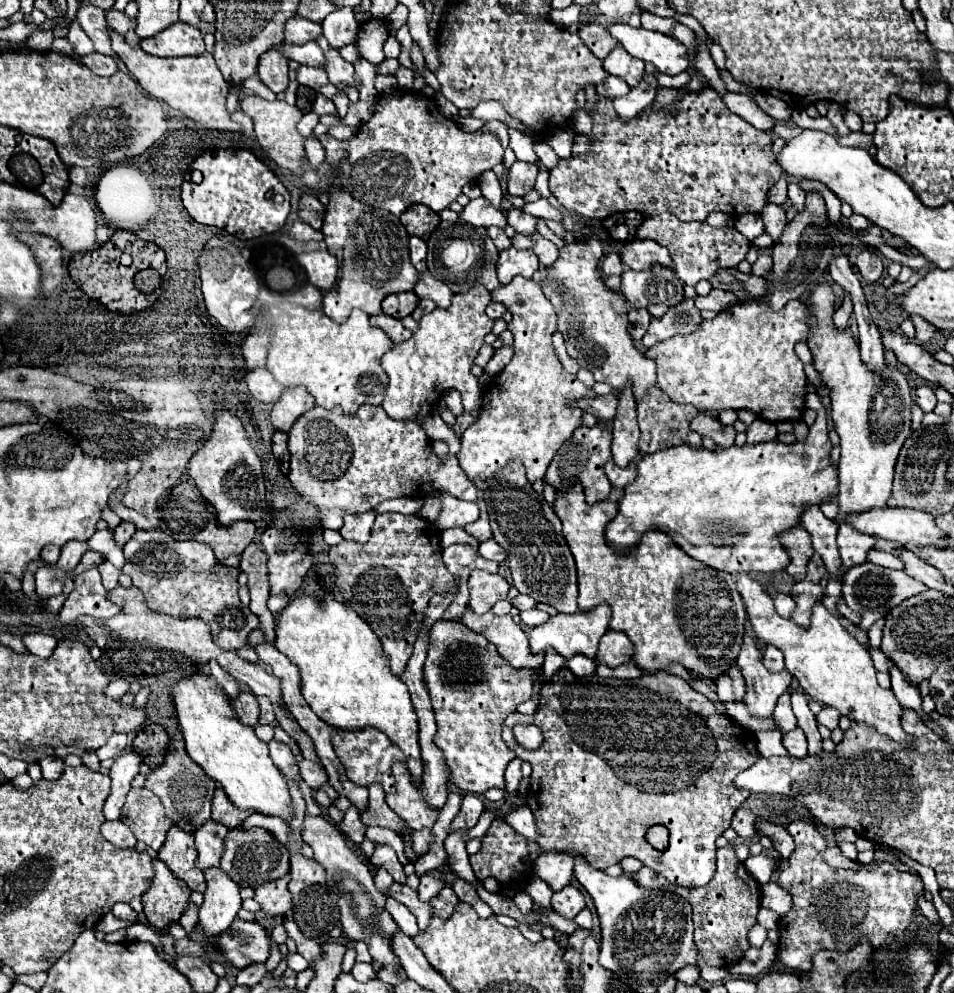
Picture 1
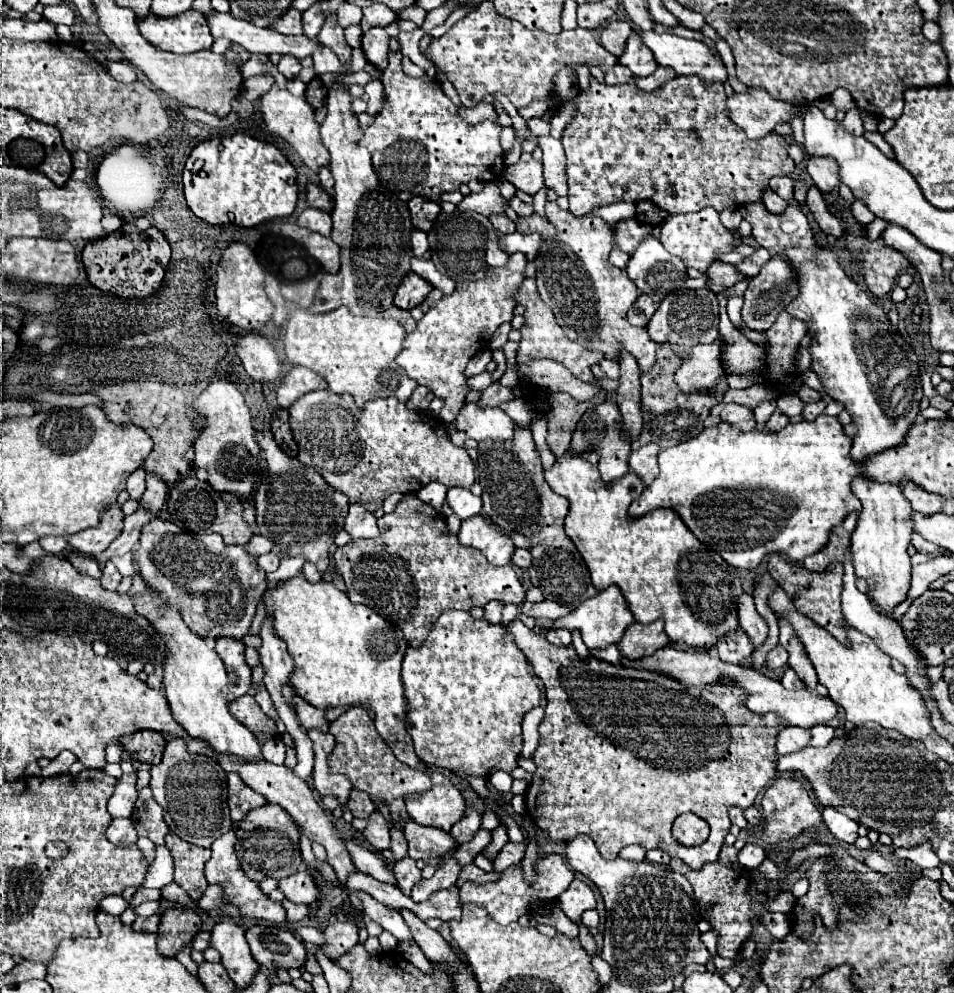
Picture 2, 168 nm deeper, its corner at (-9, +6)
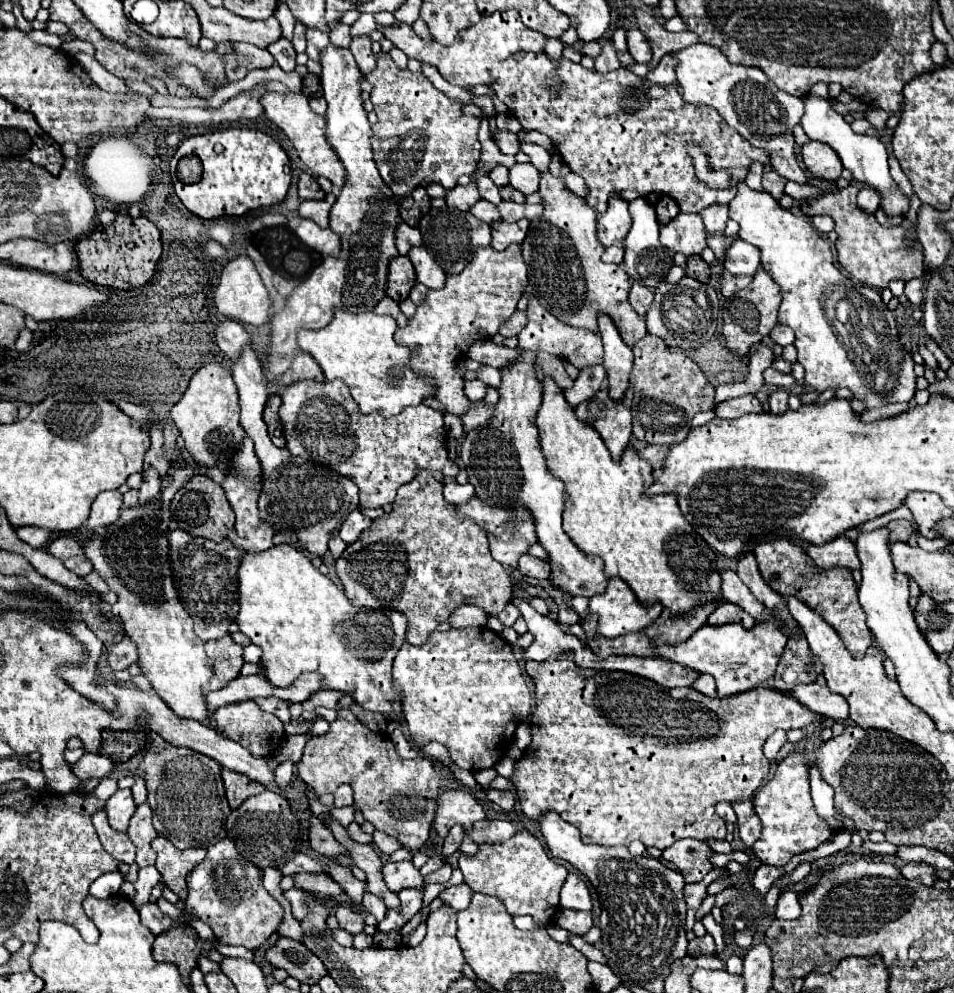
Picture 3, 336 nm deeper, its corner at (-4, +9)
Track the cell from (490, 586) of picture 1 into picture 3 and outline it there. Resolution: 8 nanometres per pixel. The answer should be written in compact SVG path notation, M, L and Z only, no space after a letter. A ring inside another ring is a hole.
M420 471L416 479L398 487L392 511L374 519L372 527L362 531L358 541L346 545L344 553L336 559L336 571L348 601L360 607L402 613L408 619L406 639L412 645L424 643L430 633L460 605L478 605L488 615L498 615L512 601L512 577L502 563L492 559L484 531L480 531L480 527L470 519L460 519L456 515L456 505L446 503L442 487L444 485L436 481L432 473Z

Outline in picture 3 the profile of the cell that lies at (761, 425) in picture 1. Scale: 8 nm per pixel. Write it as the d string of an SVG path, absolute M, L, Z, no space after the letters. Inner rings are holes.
M778 389L770 395L768 399L768 405L770 405L770 413L772 415L782 415L786 409L788 409L788 393Z

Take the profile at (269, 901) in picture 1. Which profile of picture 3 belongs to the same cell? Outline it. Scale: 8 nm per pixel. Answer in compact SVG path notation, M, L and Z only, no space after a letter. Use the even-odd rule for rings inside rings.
M298 873L292 877L294 879L294 887L296 889L302 889L318 899L324 899L324 897L336 897L342 893L340 885L332 881L332 877L328 873L324 875L312 875L312 873Z

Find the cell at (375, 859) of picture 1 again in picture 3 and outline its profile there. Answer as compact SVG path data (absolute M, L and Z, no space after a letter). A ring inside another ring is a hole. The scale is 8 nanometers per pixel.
M388 861L382 865L382 873L384 873L384 881L386 881L388 889L394 893L398 893L406 887L422 887L424 885L424 877L412 865L412 861L400 861L400 863Z

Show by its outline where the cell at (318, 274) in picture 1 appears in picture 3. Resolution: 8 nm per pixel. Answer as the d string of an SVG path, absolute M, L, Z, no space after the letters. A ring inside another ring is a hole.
M302 219L302 223L296 229L296 235L314 251L320 255L332 255L336 257L340 253L340 239L330 229L320 229L310 219Z

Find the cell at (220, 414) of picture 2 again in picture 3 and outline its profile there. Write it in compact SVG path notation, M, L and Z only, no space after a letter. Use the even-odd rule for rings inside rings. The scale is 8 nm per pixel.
M206 363L190 379L184 397L172 407L170 413L194 461L202 467L218 467L222 473L228 473L232 467L232 453L244 439L244 429L238 423L238 389L234 385L232 373L218 363Z

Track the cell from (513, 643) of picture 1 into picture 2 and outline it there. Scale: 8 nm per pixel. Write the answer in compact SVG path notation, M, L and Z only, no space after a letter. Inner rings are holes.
M513 620L507 628L505 628L509 634L515 636L515 642L517 646L525 652L529 664L533 666L533 672L543 680L545 684L545 692L547 692L547 706L545 706L545 720L541 722L539 726L539 746L533 754L533 762L537 766L535 774L533 774L533 780L529 784L529 790L525 794L525 808L527 808L527 814L529 818L535 820L535 824L545 830L549 834L551 840L559 840L559 842L565 842L569 838L573 838L575 834L587 834L599 854L607 860L613 860L619 856L619 852L629 846L629 844L639 844L647 850L653 850L653 848L659 848L659 850L665 850L671 858L681 858L687 866L691 866L693 870L699 870L705 862L713 862L717 860L719 856L719 850L725 842L725 836L729 834L729 816L727 816L727 810L731 806L741 806L741 808L747 808L747 806L753 806L757 794L775 778L777 774L777 752L775 752L775 736L781 728L785 728L785 722L781 722L781 718L777 718L777 714L749 714L749 708L745 706L745 690L737 688L737 686L721 686L721 684L707 684L703 688L685 688L681 682L669 678L669 676L663 676L663 674L657 674L657 672L647 672L647 670L635 670L635 668L621 668L621 666L613 666L609 662L601 662L593 656L587 656L587 658L579 658L575 648L573 646L553 646L549 644L541 634L535 634L533 630L529 630L521 620ZM685 812L693 812L697 816L701 816L703 820L709 822L711 826L711 834L709 838L705 840L705 844L701 846L683 846L681 842L677 842L671 834L671 826L673 826L673 820Z

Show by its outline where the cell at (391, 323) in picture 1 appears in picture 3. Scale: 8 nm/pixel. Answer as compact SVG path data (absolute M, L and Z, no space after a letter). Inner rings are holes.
M384 297L384 299L374 307L374 311L376 311L376 313L382 313L382 315L390 315L390 317L394 317L394 319L398 321L398 327L404 327L404 325L408 323L408 319L406 319L406 315L400 311L398 303L392 301L390 297Z

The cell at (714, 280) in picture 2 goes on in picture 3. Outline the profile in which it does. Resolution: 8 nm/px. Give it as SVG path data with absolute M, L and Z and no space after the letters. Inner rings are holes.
M692 255L692 259L688 259L686 275L688 275L688 277L698 279L700 283L710 283L712 269L710 269L710 265L708 265L700 255Z

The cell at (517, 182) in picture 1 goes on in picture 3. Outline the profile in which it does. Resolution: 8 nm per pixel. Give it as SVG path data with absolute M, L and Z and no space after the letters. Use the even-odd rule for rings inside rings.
M516 163L510 167L510 185L524 195L536 193L540 183L540 171L532 163Z

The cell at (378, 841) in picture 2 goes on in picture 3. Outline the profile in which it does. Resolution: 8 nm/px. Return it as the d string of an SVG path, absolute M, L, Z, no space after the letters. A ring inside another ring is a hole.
M374 831L374 845L382 851L382 853L386 853L386 855L392 855L396 849L400 849L400 843L396 841L396 839L392 839L390 835L386 835L386 833L382 833L382 831Z

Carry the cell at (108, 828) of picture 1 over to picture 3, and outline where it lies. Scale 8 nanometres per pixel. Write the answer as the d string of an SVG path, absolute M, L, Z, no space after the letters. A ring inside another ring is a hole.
M104 811L94 813L94 815L92 815L92 823L94 823L94 827L96 827L96 833L98 833L102 845L106 847L106 851L108 851L112 857L116 857L118 861L124 861L124 863L134 863L136 847L132 845L128 833L120 833L120 831L116 831L114 827L110 827Z

